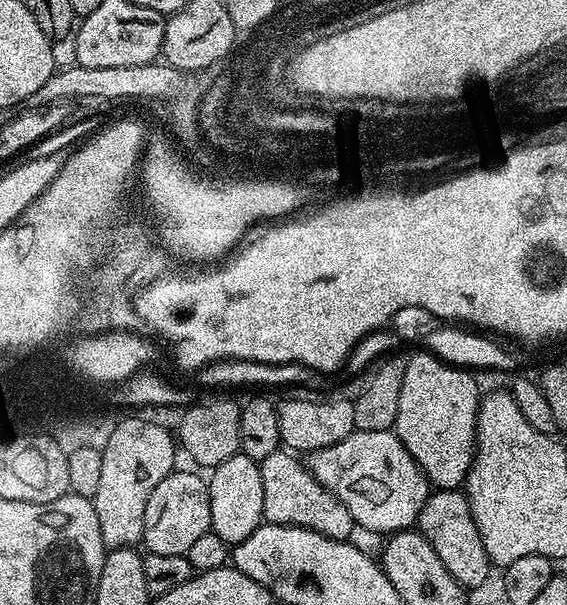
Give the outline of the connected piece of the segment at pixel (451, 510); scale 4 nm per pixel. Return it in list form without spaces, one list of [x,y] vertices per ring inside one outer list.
[[[433,490],[428,496],[428,504],[424,506],[420,514],[418,530],[426,537],[426,541],[430,541],[430,545],[434,545],[434,553],[438,553],[438,557],[442,557],[442,565],[446,565],[446,569],[450,569],[450,573],[465,589],[473,589],[482,585],[493,574],[494,564],[490,561],[486,545],[482,543],[482,533],[478,531],[478,525],[474,521],[470,509],[470,501],[463,490]]]

